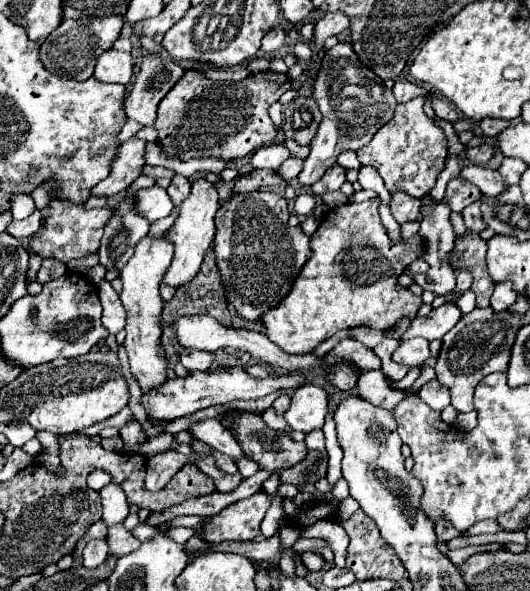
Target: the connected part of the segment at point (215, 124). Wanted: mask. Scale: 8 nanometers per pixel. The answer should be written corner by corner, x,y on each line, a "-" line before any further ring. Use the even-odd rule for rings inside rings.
189,69
173,85
173,89
161,99
157,109
157,121
153,127
159,137
163,153
189,161
193,157
219,157
219,159
239,159
251,155
255,149
271,145
277,135
277,127
269,119
267,109
279,101
279,97
289,89
299,89
307,77
289,81
287,75
263,71
253,73
243,81
211,81
201,71
-
167,127
179,127
179,133
167,133

